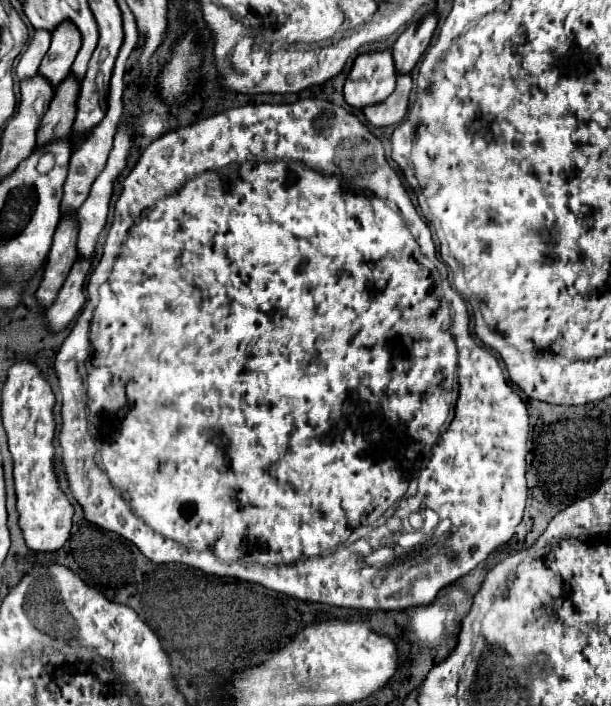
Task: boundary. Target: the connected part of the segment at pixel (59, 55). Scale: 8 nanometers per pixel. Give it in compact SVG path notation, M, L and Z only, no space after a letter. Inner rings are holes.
M71 23L61 25L51 33L51 47L41 61L39 73L53 85L53 89L71 75L71 65L81 47L81 33Z

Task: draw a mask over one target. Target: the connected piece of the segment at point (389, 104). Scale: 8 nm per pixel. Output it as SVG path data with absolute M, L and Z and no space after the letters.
M399 75L397 77L397 87L393 95L387 97L387 101L379 105L369 105L363 109L367 121L375 127L387 127L399 123L409 107L409 95L411 95L411 77L409 75Z

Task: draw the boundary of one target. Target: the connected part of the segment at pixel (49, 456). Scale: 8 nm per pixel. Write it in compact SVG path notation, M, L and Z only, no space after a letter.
M21 361L9 369L1 391L1 419L9 439L9 451L13 455L19 527L23 531L27 547L37 553L59 551L61 545L65 545L65 541L69 539L71 517L73 517L73 505L59 489L53 471L53 455L55 455L53 405L55 405L55 395L49 387L49 381L43 377L37 365Z

